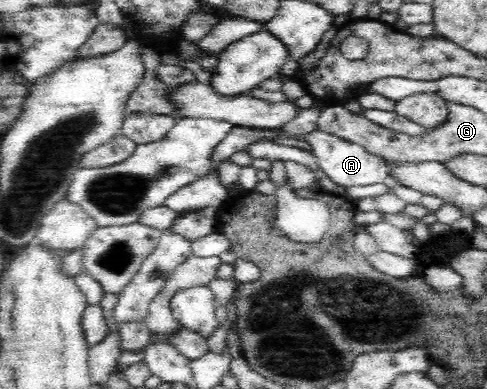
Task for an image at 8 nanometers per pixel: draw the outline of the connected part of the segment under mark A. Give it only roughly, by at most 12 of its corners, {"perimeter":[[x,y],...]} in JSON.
{"perimeter":[[323,132],[306,140],[317,163],[341,186],[389,178],[384,158]]}

